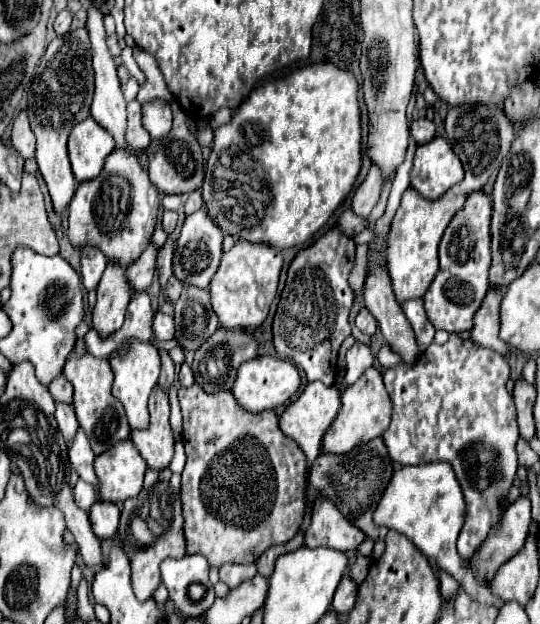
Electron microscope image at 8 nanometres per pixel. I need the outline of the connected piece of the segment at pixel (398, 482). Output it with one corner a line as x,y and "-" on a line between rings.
429,463
401,467
393,473
373,517
377,525
385,525
387,529
405,535
427,559
435,561
439,571
449,573
459,583
459,587
474,600
483,605
495,605
497,608
504,605
501,599
491,595
489,587
477,585
470,566
465,565
463,559
457,555
455,541
467,517
467,507
451,465

